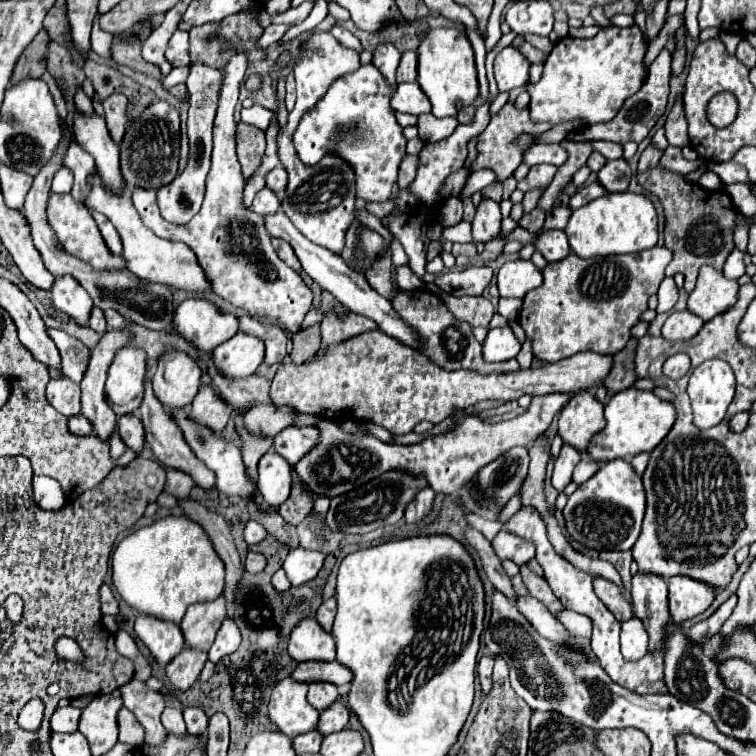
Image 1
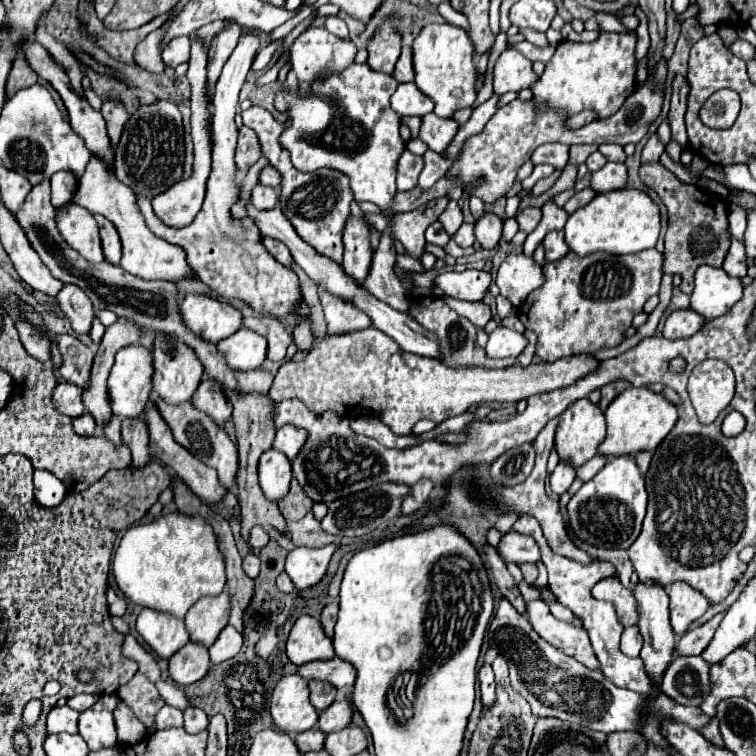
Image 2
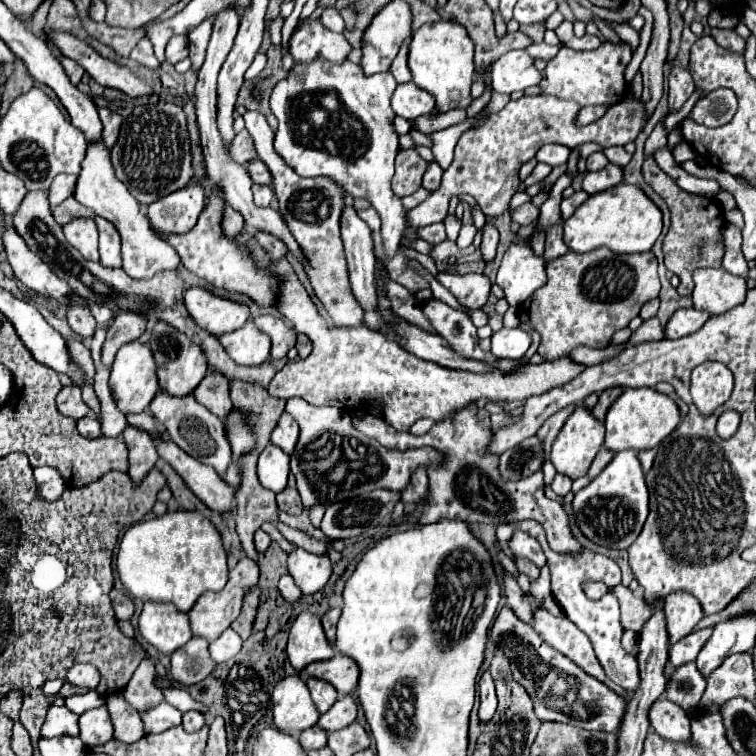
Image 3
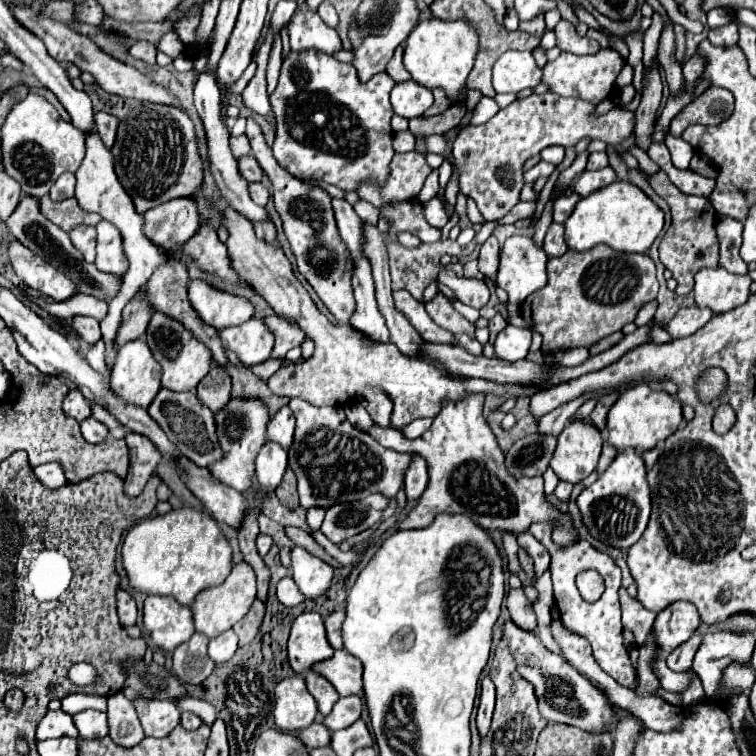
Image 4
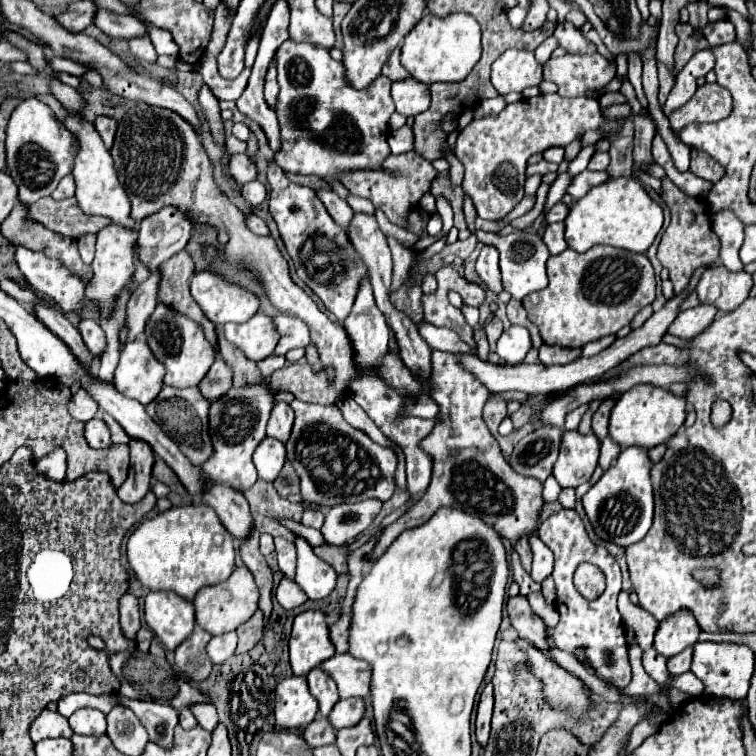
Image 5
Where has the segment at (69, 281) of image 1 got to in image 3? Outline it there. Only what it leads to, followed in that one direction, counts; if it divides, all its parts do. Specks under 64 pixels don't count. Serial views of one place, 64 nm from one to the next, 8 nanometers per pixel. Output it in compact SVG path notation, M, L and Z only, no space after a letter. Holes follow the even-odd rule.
M66 306L66 318L76 334L82 334L84 338L92 338L96 330L96 320L92 318L90 310L84 310L84 306Z

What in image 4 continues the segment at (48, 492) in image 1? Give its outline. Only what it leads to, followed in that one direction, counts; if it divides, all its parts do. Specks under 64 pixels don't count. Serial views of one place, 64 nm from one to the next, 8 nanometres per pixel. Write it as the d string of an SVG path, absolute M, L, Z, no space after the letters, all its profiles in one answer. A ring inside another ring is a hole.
M48 462L48 464L36 466L36 468L34 468L34 474L36 474L36 478L38 478L48 490L58 490L60 486L66 484L64 472L62 472L60 464L56 464L56 462Z

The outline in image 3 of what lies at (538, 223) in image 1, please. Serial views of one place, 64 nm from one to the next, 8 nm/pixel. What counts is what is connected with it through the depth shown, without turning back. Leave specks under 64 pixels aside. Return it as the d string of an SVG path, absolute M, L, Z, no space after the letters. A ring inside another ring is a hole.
M526 202L518 210L512 212L512 222L518 222L520 226L530 226L532 222L538 220L538 216L540 216L540 210L534 204Z

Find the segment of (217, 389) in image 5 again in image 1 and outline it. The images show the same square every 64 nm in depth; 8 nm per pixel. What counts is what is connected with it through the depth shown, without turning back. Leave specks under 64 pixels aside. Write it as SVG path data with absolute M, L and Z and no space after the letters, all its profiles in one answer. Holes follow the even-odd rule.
M210 386L200 388L200 394L196 394L190 410L190 418L202 426L208 426L214 434L224 430L232 412L232 408Z

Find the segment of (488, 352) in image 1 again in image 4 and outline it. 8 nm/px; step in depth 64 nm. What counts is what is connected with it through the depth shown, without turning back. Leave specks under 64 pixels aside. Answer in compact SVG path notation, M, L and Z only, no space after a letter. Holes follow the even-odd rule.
M508 324L494 340L494 352L498 358L514 362L522 360L528 354L532 342L532 330L530 328L516 328Z

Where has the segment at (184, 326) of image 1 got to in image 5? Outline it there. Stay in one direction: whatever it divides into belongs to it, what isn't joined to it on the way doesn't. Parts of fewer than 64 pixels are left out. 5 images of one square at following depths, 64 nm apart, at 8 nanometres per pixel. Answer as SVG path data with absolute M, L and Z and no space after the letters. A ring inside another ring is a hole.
M212 272L194 274L192 282L190 282L190 292L192 292L194 300L198 302L198 306L204 308L206 318L216 326L224 326L228 322L246 322L258 312L258 298L254 294L226 282L224 278L216 276Z

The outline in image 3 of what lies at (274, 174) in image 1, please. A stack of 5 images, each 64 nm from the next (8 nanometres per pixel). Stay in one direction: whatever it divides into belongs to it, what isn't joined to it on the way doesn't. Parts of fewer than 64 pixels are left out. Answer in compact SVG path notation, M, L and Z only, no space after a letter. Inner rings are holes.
M260 160L250 162L248 172L250 172L252 182L256 182L256 184L272 184L272 176L268 174L268 166L264 166L264 162L260 162Z

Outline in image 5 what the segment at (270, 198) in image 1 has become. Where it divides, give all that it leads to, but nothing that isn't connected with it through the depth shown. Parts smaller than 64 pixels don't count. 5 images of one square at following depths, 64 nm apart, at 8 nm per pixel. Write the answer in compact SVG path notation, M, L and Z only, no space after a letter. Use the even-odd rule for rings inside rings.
M252 180L248 184L242 186L242 196L246 202L250 202L252 206L260 206L266 200L266 186L260 180Z

